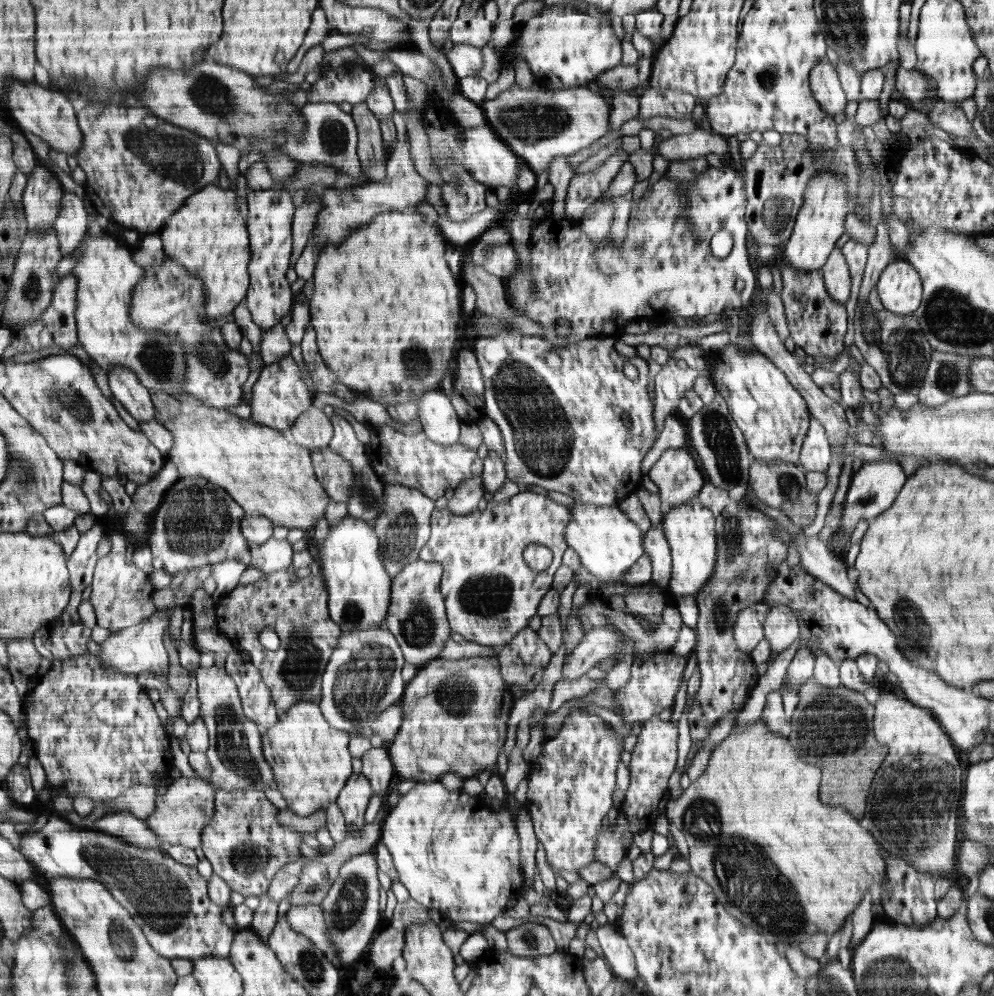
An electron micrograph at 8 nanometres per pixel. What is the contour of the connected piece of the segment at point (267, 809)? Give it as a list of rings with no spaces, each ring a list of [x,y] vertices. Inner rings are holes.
[[[215,790],[214,803],[216,803],[216,814],[202,830],[202,849],[206,859],[211,863],[213,872],[216,872],[222,880],[228,882],[231,890],[239,892],[244,897],[255,897],[267,894],[274,875],[280,868],[295,861],[302,861],[300,853],[302,834],[290,827],[280,825],[278,812],[280,809],[272,804],[263,791],[258,790]]]

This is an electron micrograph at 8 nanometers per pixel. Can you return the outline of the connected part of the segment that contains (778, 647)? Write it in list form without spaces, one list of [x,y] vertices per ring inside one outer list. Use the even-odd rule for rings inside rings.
[[[788,606],[771,607],[763,622],[764,637],[770,643],[770,649],[782,653],[790,648],[800,637],[799,625],[795,613]]]

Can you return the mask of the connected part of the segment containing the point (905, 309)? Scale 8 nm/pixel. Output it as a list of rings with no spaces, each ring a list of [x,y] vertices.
[[[907,260],[890,262],[880,274],[876,290],[884,308],[898,316],[913,315],[922,302],[922,279]]]

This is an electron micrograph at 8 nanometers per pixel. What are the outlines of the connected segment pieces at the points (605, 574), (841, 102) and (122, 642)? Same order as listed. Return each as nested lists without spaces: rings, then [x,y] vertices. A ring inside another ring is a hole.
[[[575,501],[573,506],[566,506],[572,513],[572,520],[566,526],[568,547],[574,549],[580,560],[600,582],[614,586],[628,585],[625,575],[632,566],[644,556],[644,530],[636,525],[628,515],[617,506],[598,507]]]
[[[822,58],[822,60],[820,60],[820,62],[810,70],[809,82],[810,93],[825,114],[828,114],[833,118],[836,114],[840,114],[845,110],[849,100],[847,99],[840,79],[838,78],[837,68],[834,68],[831,65],[828,58]]]
[[[158,611],[140,625],[112,632],[110,637],[100,644],[100,652],[98,652],[97,658],[104,664],[106,670],[137,675],[147,670],[154,672],[163,684],[168,684],[169,656],[164,647],[164,630],[168,627],[170,617],[164,612]]]

